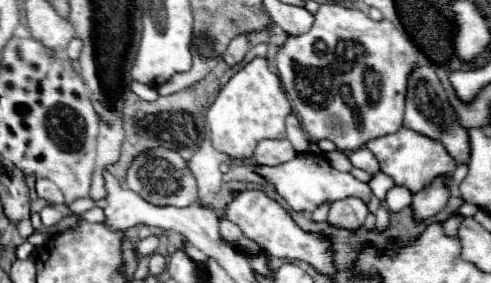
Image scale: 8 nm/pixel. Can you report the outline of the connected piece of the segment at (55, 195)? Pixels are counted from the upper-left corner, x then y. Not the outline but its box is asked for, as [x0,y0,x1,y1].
[35,180,63,204]

